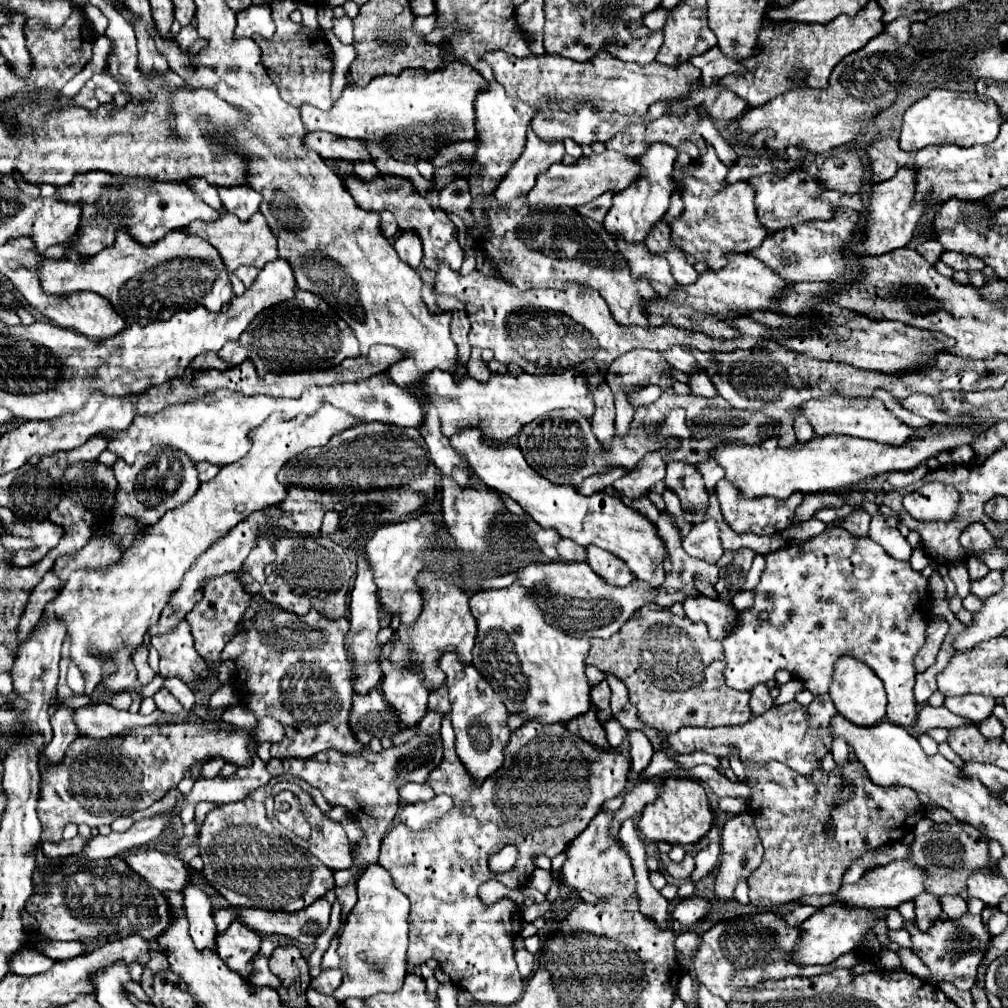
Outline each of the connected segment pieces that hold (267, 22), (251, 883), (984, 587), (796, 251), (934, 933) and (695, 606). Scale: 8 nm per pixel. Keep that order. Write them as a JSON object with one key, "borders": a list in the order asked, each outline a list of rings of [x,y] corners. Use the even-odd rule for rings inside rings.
{"borders":[[[[252,5],[238,13],[238,27],[236,35],[244,37],[262,37],[270,39],[274,35],[274,21],[272,21],[272,9],[270,5]]],[[[256,789],[248,793],[242,801],[218,805],[216,809],[208,813],[198,833],[200,857],[204,861],[202,875],[222,897],[226,897],[226,901],[232,907],[262,907],[268,911],[300,911],[336,887],[334,871],[322,865],[320,861],[316,861],[316,857],[312,857],[306,849],[292,845],[288,839],[280,837],[280,833],[270,833],[272,825],[266,819],[264,797],[268,797],[268,791]]],[[[990,571],[980,581],[970,581],[970,591],[980,599],[988,599],[990,595],[998,593],[1002,587],[1002,571]]],[[[838,209],[829,220],[812,220],[784,231],[778,231],[772,237],[766,237],[758,249],[752,251],[756,259],[764,261],[770,269],[776,269],[780,277],[792,283],[800,281],[840,281],[846,275],[842,245],[852,239],[860,215],[852,209]]],[[[966,913],[958,919],[936,919],[928,931],[920,931],[914,921],[906,921],[902,925],[902,929],[906,929],[910,933],[912,951],[928,967],[932,983],[938,985],[942,981],[948,981],[962,991],[970,991],[970,987],[974,985],[976,975],[978,975],[978,965],[982,963],[982,959],[988,951],[990,937],[992,937],[988,927],[982,923],[980,915]]],[[[704,595],[698,599],[688,599],[684,603],[684,611],[690,617],[690,621],[706,623],[708,633],[720,641],[732,633],[740,619],[740,611],[734,609],[732,603],[714,601]]]]}

